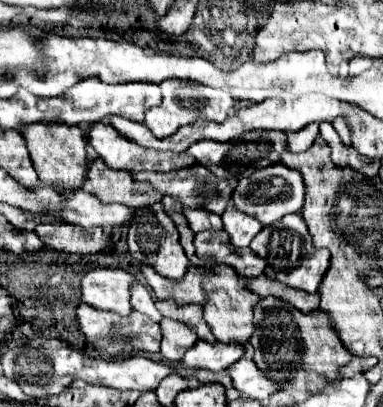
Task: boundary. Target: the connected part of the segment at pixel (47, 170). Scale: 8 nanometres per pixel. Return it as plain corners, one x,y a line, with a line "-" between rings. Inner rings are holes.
32,123
22,127
20,133
28,143
28,151
42,185
52,185
64,191
74,191
82,187
90,161
86,151
86,135
80,127
76,125
70,127
66,123
52,123
52,125

